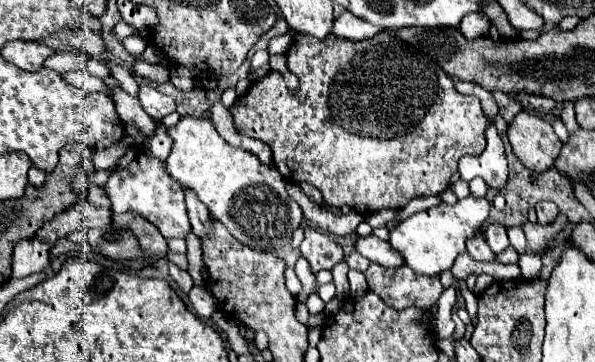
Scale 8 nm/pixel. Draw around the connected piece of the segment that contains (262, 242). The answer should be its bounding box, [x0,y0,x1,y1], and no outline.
[166,117,302,251]

